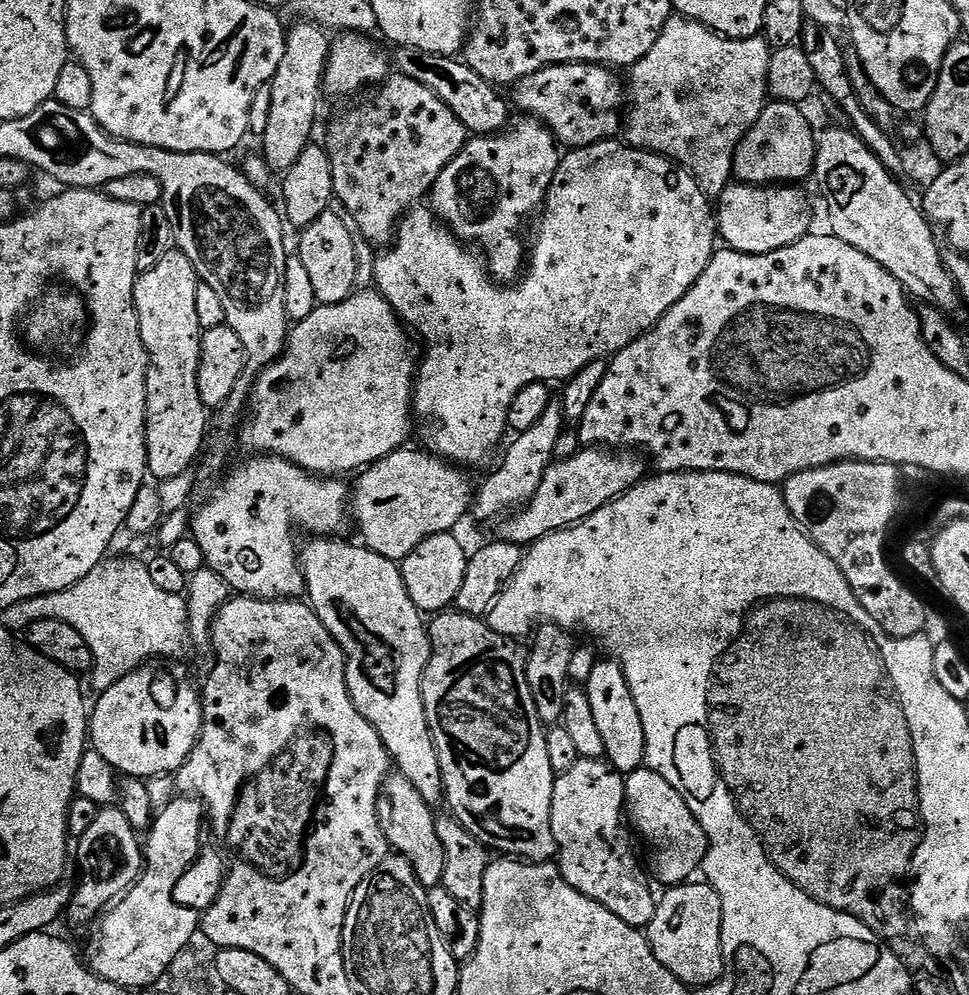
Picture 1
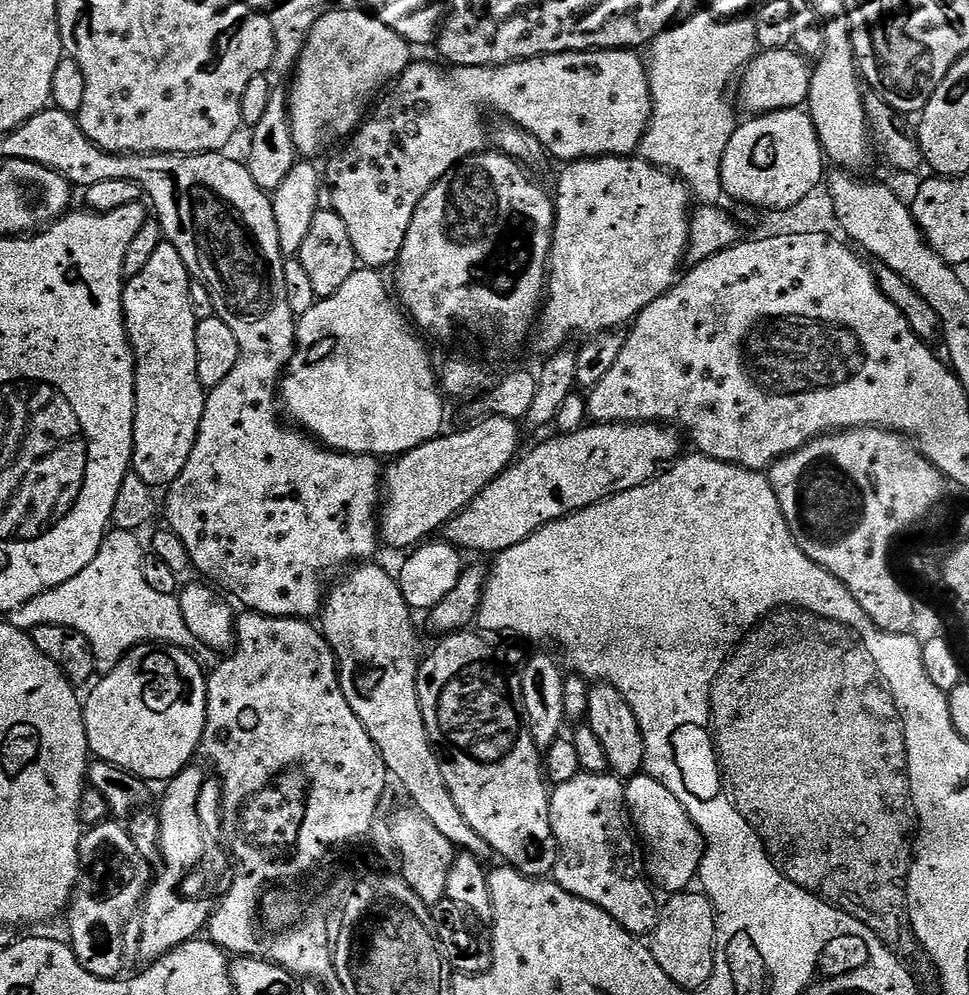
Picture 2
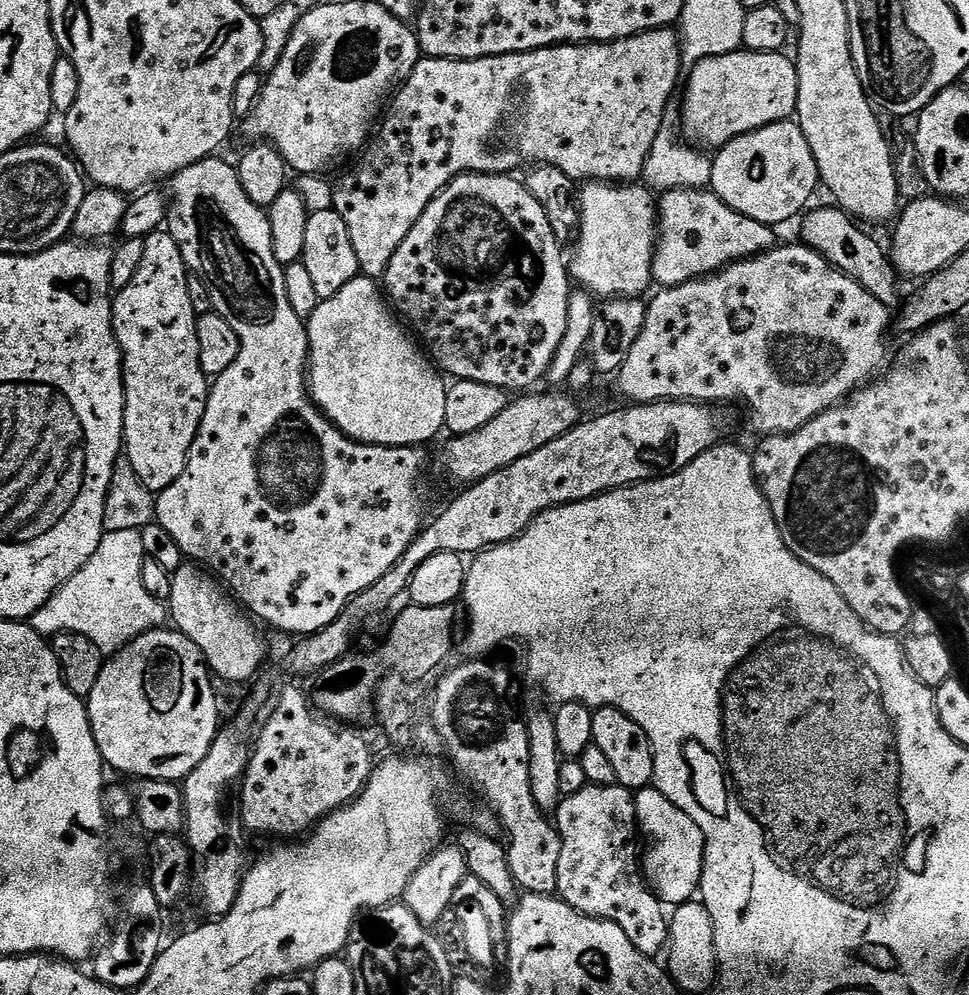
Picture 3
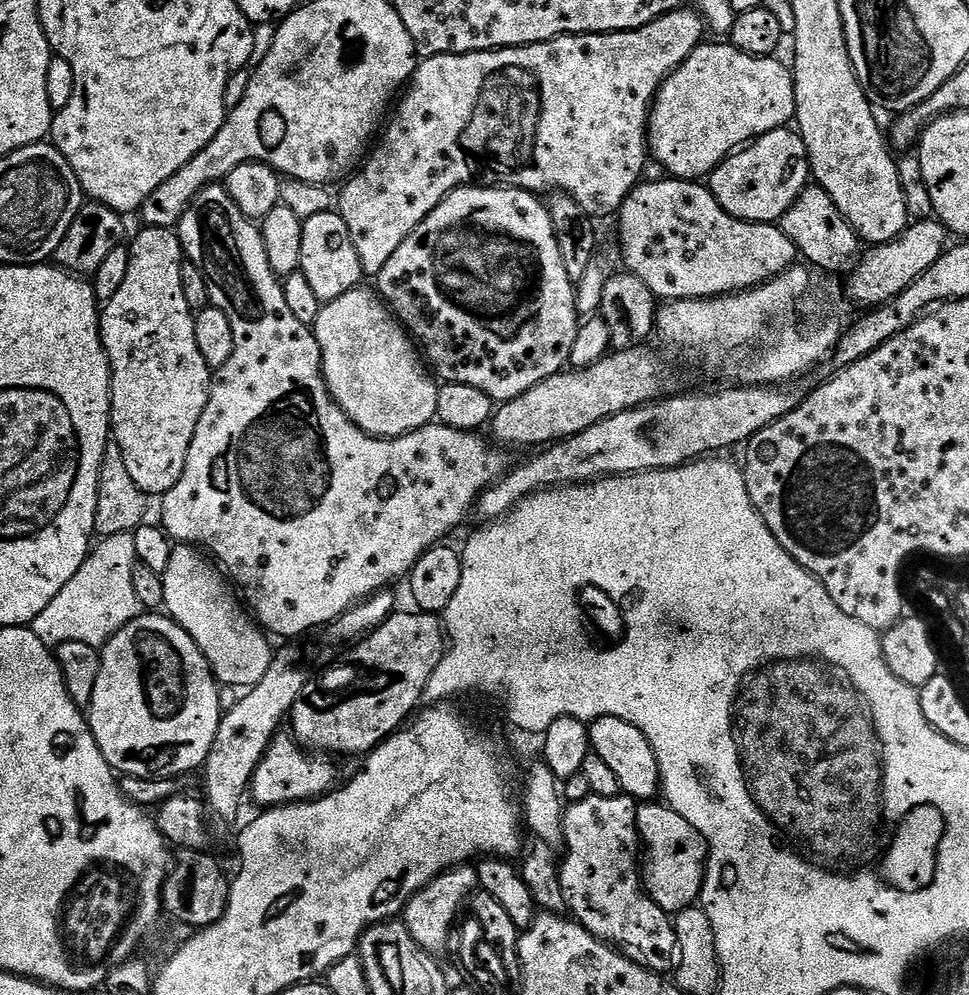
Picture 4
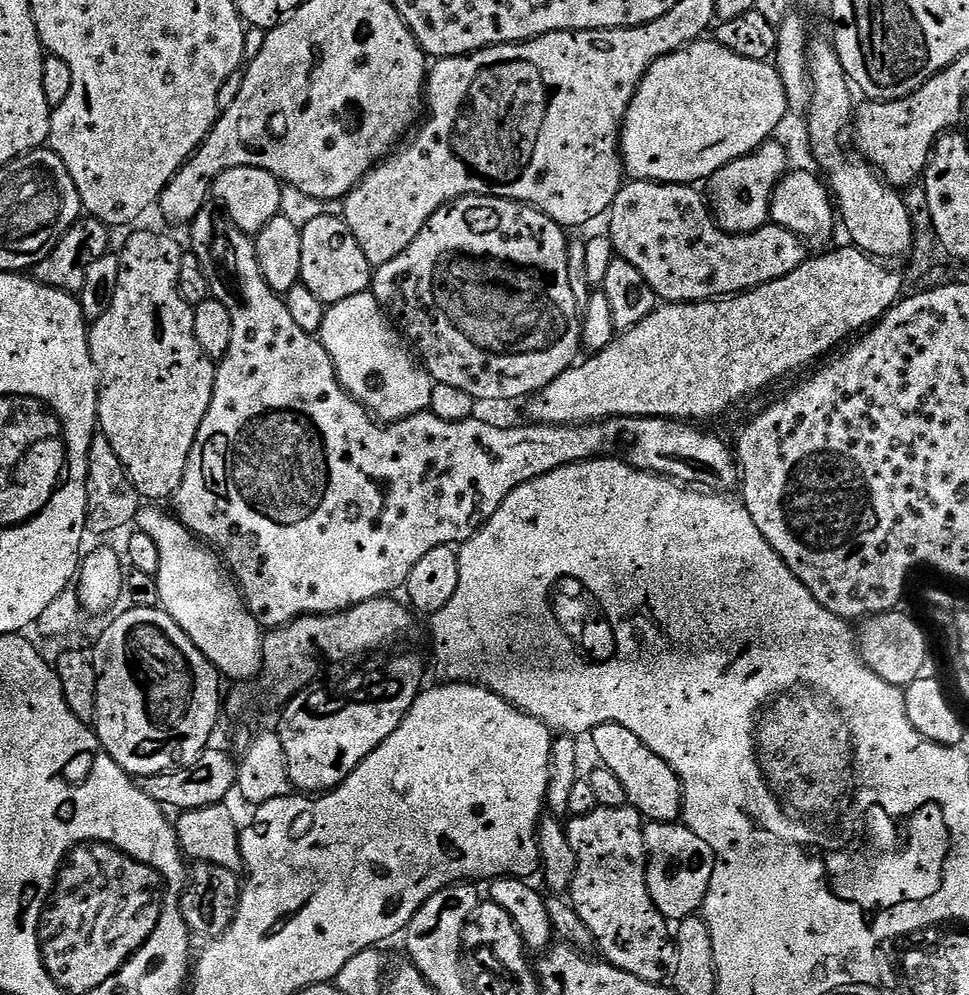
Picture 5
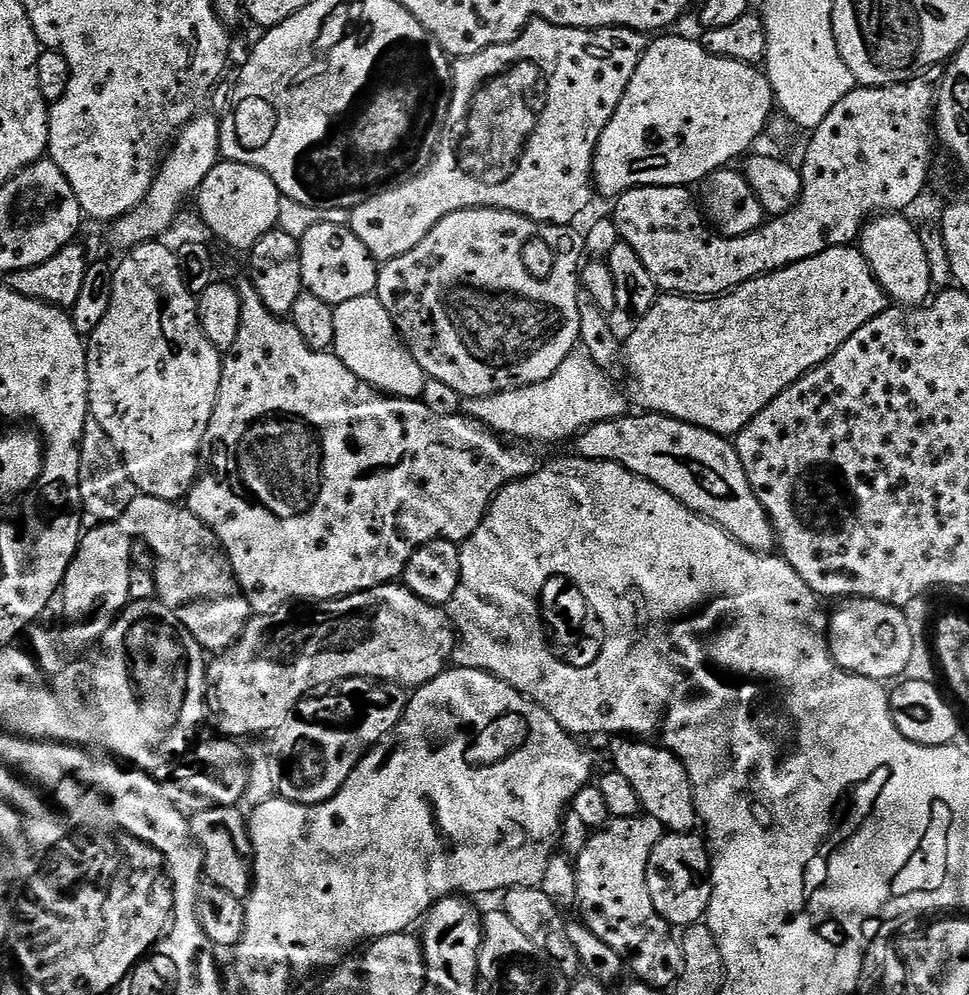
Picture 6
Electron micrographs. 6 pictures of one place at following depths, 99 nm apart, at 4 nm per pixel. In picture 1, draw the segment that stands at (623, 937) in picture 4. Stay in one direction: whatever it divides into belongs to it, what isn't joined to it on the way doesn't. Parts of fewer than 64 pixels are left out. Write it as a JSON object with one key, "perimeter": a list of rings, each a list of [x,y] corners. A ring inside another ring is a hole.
{"perimeter":[[[607,759],[574,762],[570,770],[556,778],[552,829],[562,878],[578,894],[586,894],[586,898],[606,906],[610,914],[618,914],[622,922],[644,930],[654,918],[658,896],[652,893],[654,884],[641,857],[639,860],[632,849],[633,833],[626,823],[624,782],[625,777]]]}

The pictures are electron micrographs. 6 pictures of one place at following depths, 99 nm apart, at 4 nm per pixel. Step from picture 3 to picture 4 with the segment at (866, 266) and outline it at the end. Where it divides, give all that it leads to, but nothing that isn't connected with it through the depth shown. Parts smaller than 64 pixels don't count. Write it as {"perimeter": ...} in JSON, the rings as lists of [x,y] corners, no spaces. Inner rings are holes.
{"perimeter":[[[809,186],[802,190],[802,194],[786,210],[786,214],[778,221],[779,231],[794,242],[797,253],[804,256],[813,269],[821,268],[824,272],[844,272],[851,273],[858,257],[862,252],[862,241],[857,236],[856,231],[850,226],[850,222],[834,206],[834,198],[826,194],[826,190],[819,186]]]}

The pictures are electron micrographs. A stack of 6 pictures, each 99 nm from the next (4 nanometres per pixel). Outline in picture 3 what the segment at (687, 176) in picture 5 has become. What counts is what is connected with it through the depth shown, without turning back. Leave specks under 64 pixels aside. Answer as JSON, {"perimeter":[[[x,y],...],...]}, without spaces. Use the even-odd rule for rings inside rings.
{"perimeter":[[[741,50],[739,52],[731,52],[730,54],[722,54],[721,56],[715,56],[714,58],[706,58],[705,60],[695,61],[691,65],[692,77],[688,80],[688,89],[684,92],[684,128],[682,124],[682,132],[684,132],[689,141],[693,145],[699,146],[701,149],[719,150],[724,145],[729,144],[734,138],[739,136],[745,136],[750,134],[754,130],[759,128],[765,128],[771,124],[777,124],[783,120],[792,120],[796,115],[796,103],[798,102],[798,74],[796,73],[796,65],[791,55],[784,52],[771,52],[770,54],[762,54],[761,52],[749,52],[747,50]]]}

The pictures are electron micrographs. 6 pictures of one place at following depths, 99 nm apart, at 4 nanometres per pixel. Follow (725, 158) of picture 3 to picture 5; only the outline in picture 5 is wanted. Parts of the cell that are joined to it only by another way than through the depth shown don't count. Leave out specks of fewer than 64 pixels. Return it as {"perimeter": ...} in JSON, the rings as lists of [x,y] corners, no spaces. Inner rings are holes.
{"perimeter":[[[777,142],[760,145],[749,156],[738,158],[706,181],[706,199],[716,225],[729,234],[757,232],[770,220],[770,206],[776,183],[790,171],[788,152]]]}

